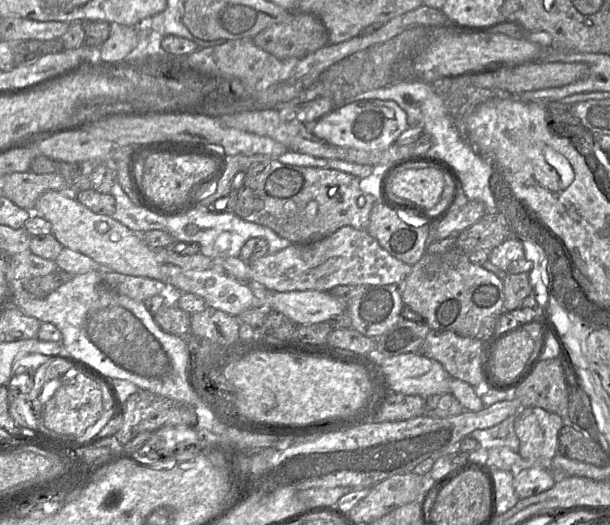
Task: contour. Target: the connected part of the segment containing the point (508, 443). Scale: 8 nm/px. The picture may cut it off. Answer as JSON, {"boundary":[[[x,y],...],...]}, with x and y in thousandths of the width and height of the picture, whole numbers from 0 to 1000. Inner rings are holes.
{"boundary":[[[830,796],[821,806],[790,819],[779,819],[764,832],[779,834],[785,851],[803,857],[810,851],[833,851],[843,861],[851,861],[852,840],[846,832],[841,796]]]}

